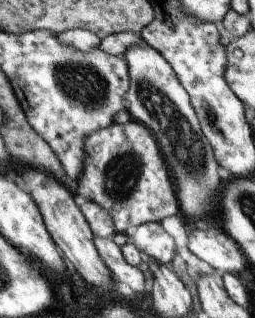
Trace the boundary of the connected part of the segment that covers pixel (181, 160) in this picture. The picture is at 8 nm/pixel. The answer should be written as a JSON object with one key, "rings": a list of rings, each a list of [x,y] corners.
{"rings":[[[71,29],[56,36],[59,42],[80,52],[90,52],[92,48],[99,47],[104,53],[124,56],[129,69],[125,109],[131,115],[131,120],[146,126],[158,142],[170,180],[173,178],[180,212],[188,218],[187,222],[196,224],[196,228],[200,228],[202,223],[215,223],[216,216],[220,214],[222,184],[230,182],[230,172],[226,172],[216,162],[213,149],[202,133],[188,92],[160,52],[149,46],[140,34],[130,31],[110,34],[102,39],[85,29]]]}

